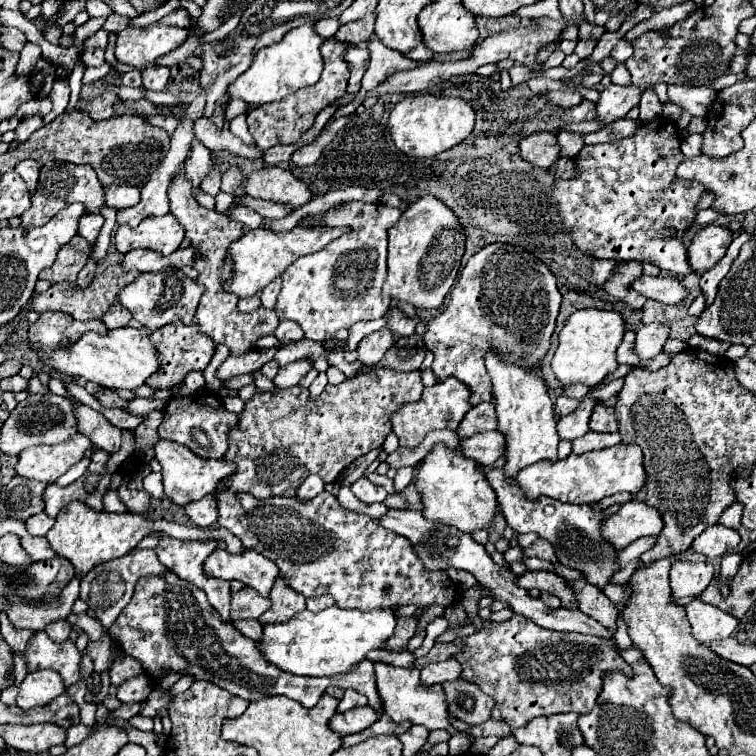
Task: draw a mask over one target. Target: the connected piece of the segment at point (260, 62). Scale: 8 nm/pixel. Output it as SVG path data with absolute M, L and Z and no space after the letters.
M302 24L298 28L292 28L280 42L266 46L256 54L252 66L228 86L228 94L232 98L242 98L248 104L266 104L282 100L304 86L312 86L322 72L322 42L324 38L314 30L314 24Z

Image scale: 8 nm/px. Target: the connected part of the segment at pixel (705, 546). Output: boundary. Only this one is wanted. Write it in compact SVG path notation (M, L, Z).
M714 524L712 528L706 528L698 540L694 540L692 550L704 554L708 560L716 560L728 552L732 552L740 542L740 534L732 528Z

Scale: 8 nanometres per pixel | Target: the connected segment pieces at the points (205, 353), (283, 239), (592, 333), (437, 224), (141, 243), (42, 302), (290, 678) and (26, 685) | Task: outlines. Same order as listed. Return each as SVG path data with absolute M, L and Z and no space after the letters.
M196 322L192 324L168 324L156 332L150 334L150 340L154 342L158 350L158 360L160 360L160 372L148 380L148 386L152 388L172 388L174 384L182 382L182 378L192 372L192 370L204 370L214 354L214 342L210 336L206 336Z
M296 226L288 232L270 232L264 228L250 230L228 248L228 256L232 260L232 278L224 282L224 290L236 294L238 298L252 296L266 284L270 284L274 278L278 278L300 256L322 250L328 242L342 236L342 232L346 230L348 228L304 228L304 226Z
M584 308L574 312L564 328L560 330L560 344L552 358L552 370L562 386L582 382L590 388L602 384L602 380L618 368L616 348L622 342L626 332L626 322L620 312L614 310L596 310Z
M432 194L418 198L388 230L388 276L384 294L394 300L412 302L420 310L438 308L458 276L464 242L462 224L442 200Z
M166 214L160 218L150 216L142 220L138 228L120 226L114 238L116 250L122 256L136 248L150 248L162 254L172 254L174 250L178 250L182 240L184 240L184 228L174 218L174 214Z
M114 264L114 266L108 266L104 272L96 274L92 278L92 284L88 288L78 288L76 284L72 282L58 282L58 284L52 284L46 292L34 296L32 304L28 310L34 310L34 312L66 312L70 314L72 318L76 320L92 320L92 318L102 318L106 314L106 310L110 308L110 304L114 304L118 300L118 292L134 282L140 274L138 272L126 272L122 268L122 264Z
M174 572L140 578L130 604L110 626L110 636L120 644L124 654L142 664L150 678L178 672L182 676L192 676L194 680L210 680L232 696L248 702L280 694L300 702L304 708L314 708L328 686L340 686L364 694L376 712L384 712L370 660L362 660L358 668L352 668L342 676L310 678L286 674L262 658L254 640L242 636L230 622L222 622L198 586L180 580Z
M38 670L28 672L24 682L20 684L16 706L22 710L30 710L34 706L44 706L52 702L56 696L60 696L66 690L60 674L56 670Z

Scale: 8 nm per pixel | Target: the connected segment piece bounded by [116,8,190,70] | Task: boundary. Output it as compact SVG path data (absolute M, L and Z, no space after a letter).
M178 8L170 14L166 14L160 22L154 22L154 24L144 26L144 28L128 26L122 32L118 32L118 36L116 36L116 58L118 58L118 62L130 64L138 70L152 66L158 56L172 52L174 48L178 48L188 38L188 32L190 32L188 28L190 28L190 16L184 8Z

